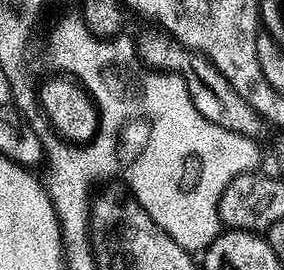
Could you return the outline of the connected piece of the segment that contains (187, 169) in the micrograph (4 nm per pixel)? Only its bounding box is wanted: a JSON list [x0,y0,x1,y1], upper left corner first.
[50,16,260,252]

